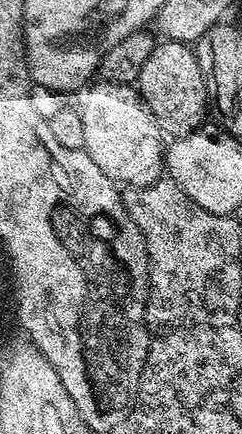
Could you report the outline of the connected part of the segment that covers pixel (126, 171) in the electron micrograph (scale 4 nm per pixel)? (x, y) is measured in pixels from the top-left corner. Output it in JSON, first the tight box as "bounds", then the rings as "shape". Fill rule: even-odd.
{"bounds":[76,82,164,188],"shape":[[[94,82],[83,87],[78,98],[76,107],[84,121],[84,150],[110,180],[119,186],[143,188],[163,179],[164,133],[146,109],[137,87]]]}

